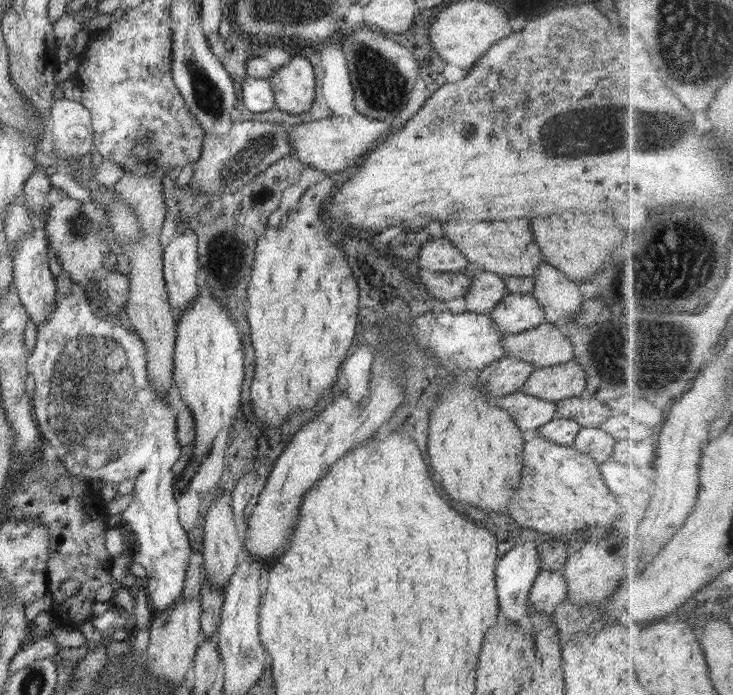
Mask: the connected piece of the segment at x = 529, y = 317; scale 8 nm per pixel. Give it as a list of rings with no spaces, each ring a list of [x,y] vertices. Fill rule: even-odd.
[[[508,292],[489,315],[498,330],[508,335],[536,328],[545,321],[544,309],[532,294]]]

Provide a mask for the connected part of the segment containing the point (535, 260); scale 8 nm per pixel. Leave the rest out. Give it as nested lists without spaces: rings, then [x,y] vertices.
[[[530,220],[514,222],[446,222],[443,237],[450,240],[469,262],[479,268],[504,275],[533,277],[536,268],[544,262],[542,251],[530,232]]]

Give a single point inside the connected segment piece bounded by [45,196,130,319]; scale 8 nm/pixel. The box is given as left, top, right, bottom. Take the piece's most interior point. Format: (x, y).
(72, 226)

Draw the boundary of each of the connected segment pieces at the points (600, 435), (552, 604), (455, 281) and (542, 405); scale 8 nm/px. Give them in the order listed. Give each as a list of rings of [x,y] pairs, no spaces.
[[[581,428],[572,447],[588,454],[596,462],[606,462],[612,456],[617,440],[598,428]]]
[[[542,569],[532,584],[527,610],[534,609],[540,613],[552,614],[566,598],[567,587],[564,573]]]
[[[426,269],[426,272],[422,272],[419,280],[425,284],[427,292],[434,299],[448,302],[465,296],[470,288],[472,276],[465,271],[462,273],[438,273]]]
[[[522,390],[495,398],[493,401],[514,417],[514,423],[524,433],[537,432],[554,419],[556,412],[555,402],[536,398]]]

